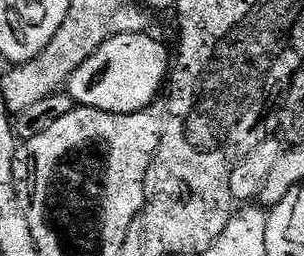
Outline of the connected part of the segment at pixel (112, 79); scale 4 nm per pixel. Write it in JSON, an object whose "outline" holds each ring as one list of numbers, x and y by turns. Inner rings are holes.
{"outline":[[127,33,119,37,111,37,71,73,67,84,67,94,73,98,74,104,78,107,90,107,107,113,135,113,158,102,157,94,162,94,167,80,171,74,171,51,164,47,157,39,152,39,152,34]]}

